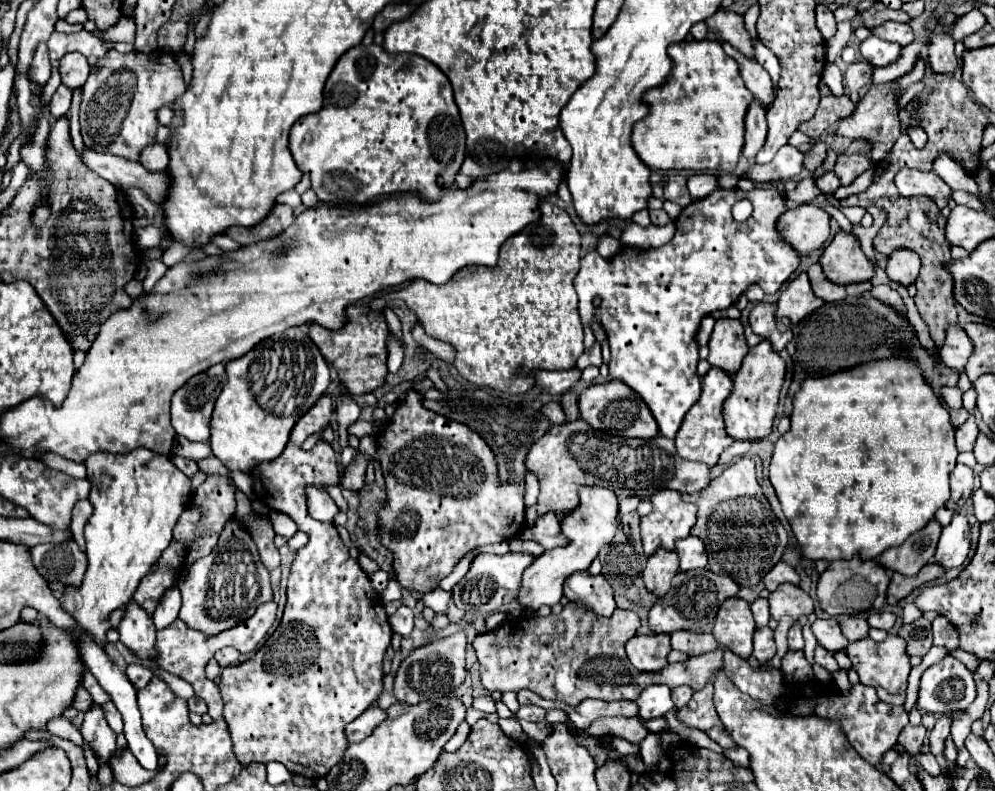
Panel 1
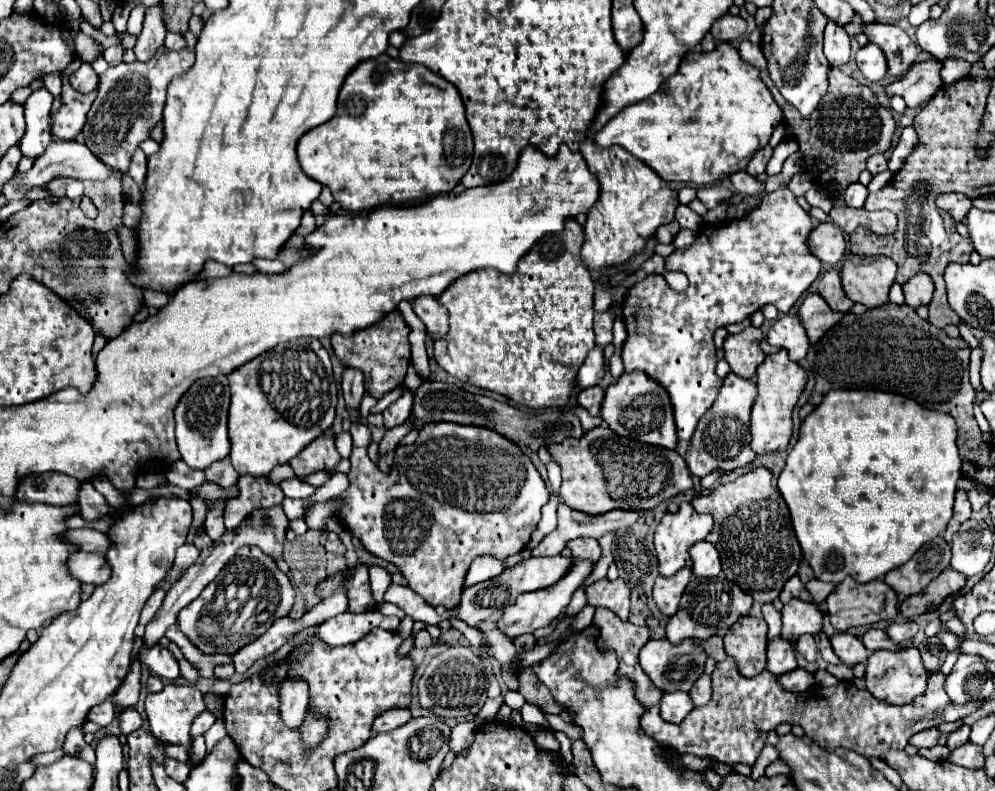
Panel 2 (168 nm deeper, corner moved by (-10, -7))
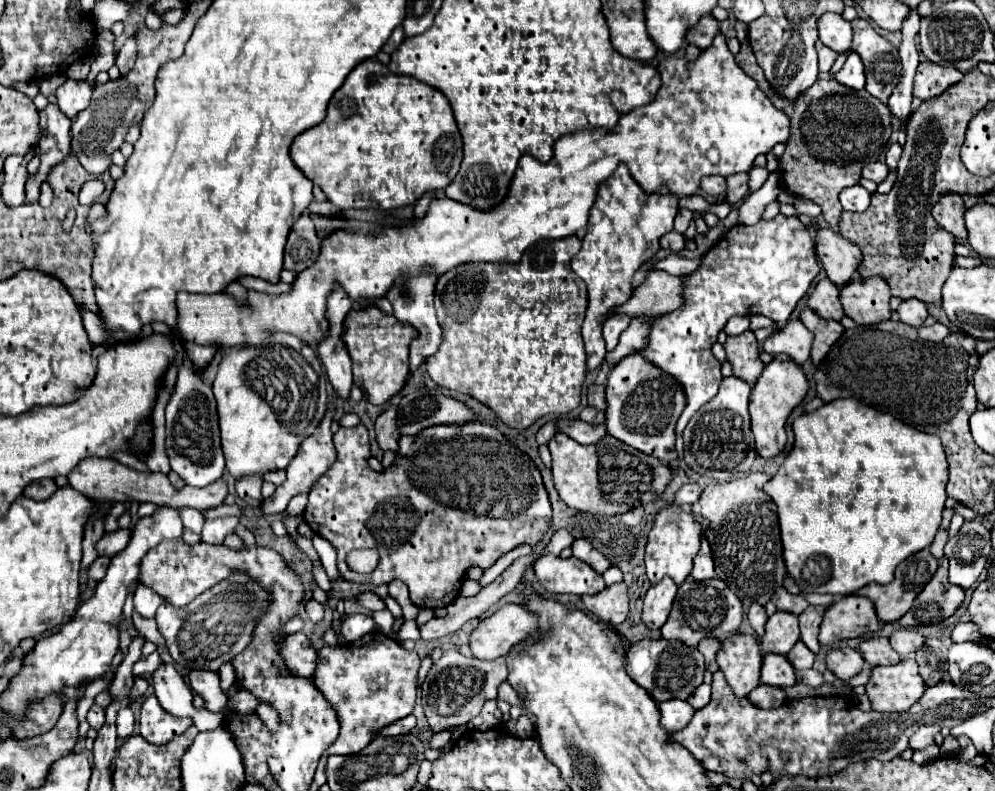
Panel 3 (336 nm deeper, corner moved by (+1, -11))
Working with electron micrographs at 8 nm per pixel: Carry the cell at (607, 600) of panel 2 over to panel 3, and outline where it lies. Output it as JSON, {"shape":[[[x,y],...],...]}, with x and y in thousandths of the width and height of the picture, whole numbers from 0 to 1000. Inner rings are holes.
{"shape":[[[627,736],[615,738],[597,753],[585,753],[585,761],[593,776],[615,791],[625,789],[631,779],[631,743]]]}

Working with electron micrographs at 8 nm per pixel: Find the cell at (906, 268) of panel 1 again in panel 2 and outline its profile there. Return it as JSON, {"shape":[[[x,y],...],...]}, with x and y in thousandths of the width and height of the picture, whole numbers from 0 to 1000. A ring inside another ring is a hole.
{"shape":[[[922,344],[918,351],[914,351],[908,359],[908,372],[910,372],[910,384],[916,389],[922,389],[926,384],[934,384],[938,374],[938,354],[930,344]]]}

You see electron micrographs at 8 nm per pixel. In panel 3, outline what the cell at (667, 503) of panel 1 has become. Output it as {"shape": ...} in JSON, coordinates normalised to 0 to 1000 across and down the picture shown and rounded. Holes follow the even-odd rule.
{"shape":[[[675,637],[659,650],[657,665],[651,675],[649,688],[649,726],[653,738],[661,738],[667,728],[673,728],[681,741],[691,731],[695,721],[695,708],[704,695],[704,662],[697,660],[697,652],[687,647],[683,640]]]}

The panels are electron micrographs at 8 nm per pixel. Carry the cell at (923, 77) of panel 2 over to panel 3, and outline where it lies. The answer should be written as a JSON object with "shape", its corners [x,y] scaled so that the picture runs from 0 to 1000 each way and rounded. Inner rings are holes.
{"shape":[[[935,76],[925,78],[921,101],[919,101],[919,121],[925,126],[935,126],[939,121],[945,121],[951,111],[959,109],[967,101],[967,91],[961,86],[945,83]]]}

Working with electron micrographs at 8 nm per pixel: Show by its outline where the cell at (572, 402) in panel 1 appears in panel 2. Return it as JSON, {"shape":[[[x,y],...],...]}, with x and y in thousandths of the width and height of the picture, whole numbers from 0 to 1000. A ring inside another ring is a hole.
{"shape":[[[602,488],[590,491],[582,498],[582,511],[594,523],[594,526],[602,526],[602,516],[604,516],[604,506],[606,506],[606,493]]]}

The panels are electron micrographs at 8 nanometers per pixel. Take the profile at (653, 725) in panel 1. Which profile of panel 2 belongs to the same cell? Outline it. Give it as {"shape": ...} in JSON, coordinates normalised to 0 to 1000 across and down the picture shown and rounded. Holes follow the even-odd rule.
{"shape":[[[729,832],[727,837],[721,837],[715,852],[717,880],[711,893],[696,895],[684,915],[664,910],[662,895],[658,893],[646,900],[644,920],[662,943],[674,951],[715,956],[717,961],[729,966],[745,963],[757,968],[767,946],[767,936],[761,930],[761,925],[779,923],[779,918],[785,913],[807,918],[811,923],[811,930],[815,930],[829,948],[839,948],[841,943],[845,943],[869,958],[885,958],[893,948],[910,948],[918,928],[930,920],[938,920],[946,913],[960,913],[974,900],[974,895],[960,895],[954,887],[948,860],[950,855],[946,850],[940,850],[932,862],[930,877],[924,880],[920,890],[897,893],[891,885],[881,885],[875,875],[863,872],[853,862],[843,862],[833,870],[823,867],[825,880],[813,872],[805,877],[793,875],[771,847],[757,857],[749,857],[743,852],[739,834]]]}

